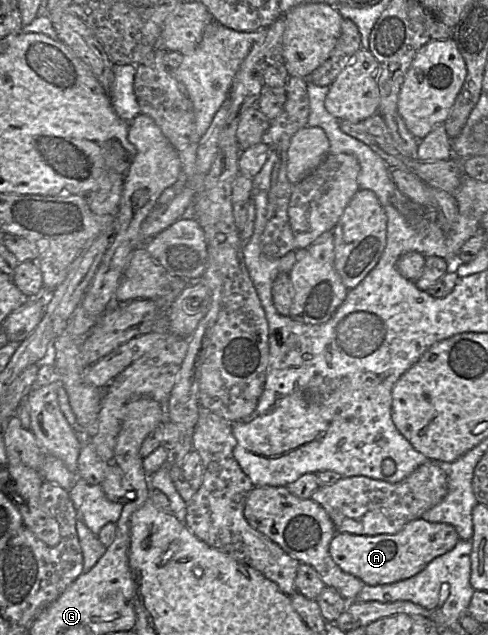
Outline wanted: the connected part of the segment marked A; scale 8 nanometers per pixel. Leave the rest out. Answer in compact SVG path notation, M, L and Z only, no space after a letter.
M418 518L395 534L369 536L337 532L329 544L329 553L342 571L357 577L365 585L375 586L392 584L418 574L433 559L452 550L459 540L454 526Z

